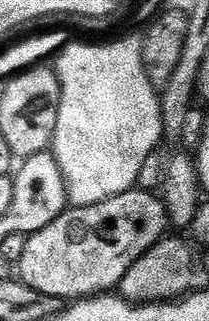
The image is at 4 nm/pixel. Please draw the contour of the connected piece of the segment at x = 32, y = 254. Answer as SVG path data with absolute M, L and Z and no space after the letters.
M139 187L102 203L69 207L50 227L27 234L22 259L18 262L19 280L34 287L34 291L42 291L42 295L61 299L111 294L126 271L162 240L168 228L163 200L155 192Z

